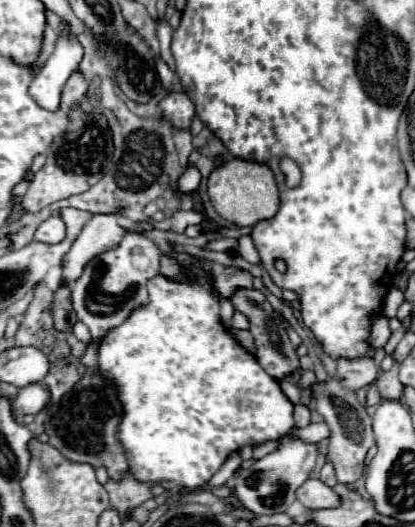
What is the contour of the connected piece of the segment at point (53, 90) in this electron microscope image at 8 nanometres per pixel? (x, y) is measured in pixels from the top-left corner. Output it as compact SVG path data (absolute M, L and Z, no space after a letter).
M66 23L62 25L62 31L64 35L58 37L54 53L50 55L50 59L44 63L44 67L30 85L30 95L34 97L34 101L48 111L58 109L60 91L66 79L78 69L82 61L82 47L78 45L76 39L68 37L70 27Z

